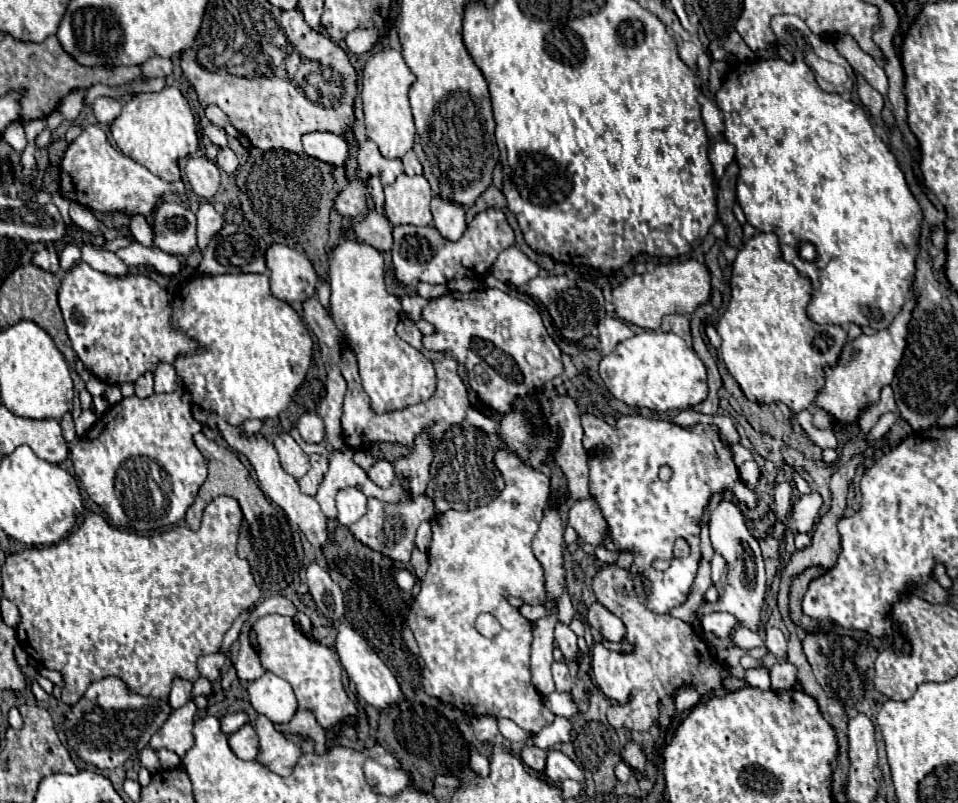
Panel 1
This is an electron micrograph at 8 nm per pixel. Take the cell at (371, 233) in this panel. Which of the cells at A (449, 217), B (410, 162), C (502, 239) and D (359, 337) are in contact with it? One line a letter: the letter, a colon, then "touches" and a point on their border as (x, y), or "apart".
A: apart
B: apart
C: touches (392, 238)
D: touches (370, 245)

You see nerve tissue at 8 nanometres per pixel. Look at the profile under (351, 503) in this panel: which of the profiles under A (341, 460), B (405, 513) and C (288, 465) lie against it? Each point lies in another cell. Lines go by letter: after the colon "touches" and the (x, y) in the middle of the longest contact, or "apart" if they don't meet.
A: touches (340, 490)
B: touches (362, 516)
C: apart

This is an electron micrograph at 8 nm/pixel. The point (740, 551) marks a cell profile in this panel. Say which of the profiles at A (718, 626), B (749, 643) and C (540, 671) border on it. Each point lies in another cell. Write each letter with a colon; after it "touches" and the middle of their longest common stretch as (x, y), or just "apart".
A: touches (728, 613)
B: touches (749, 629)
C: apart

